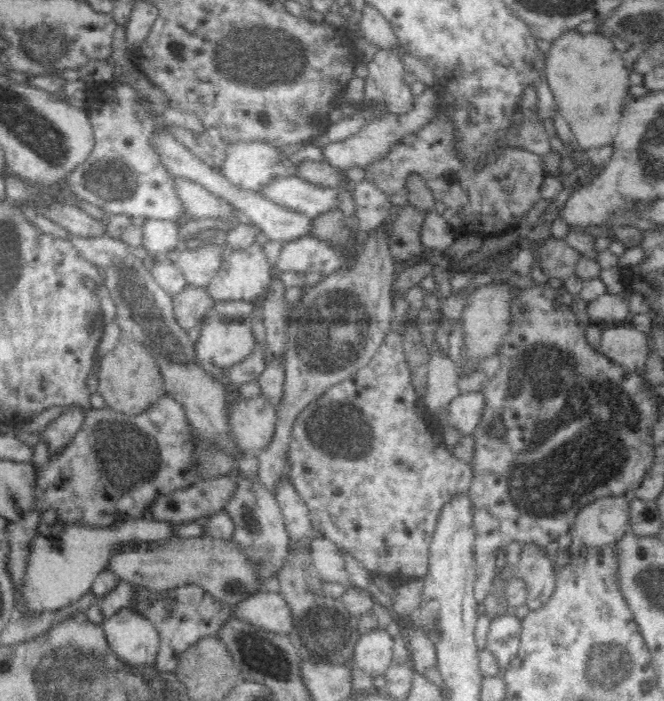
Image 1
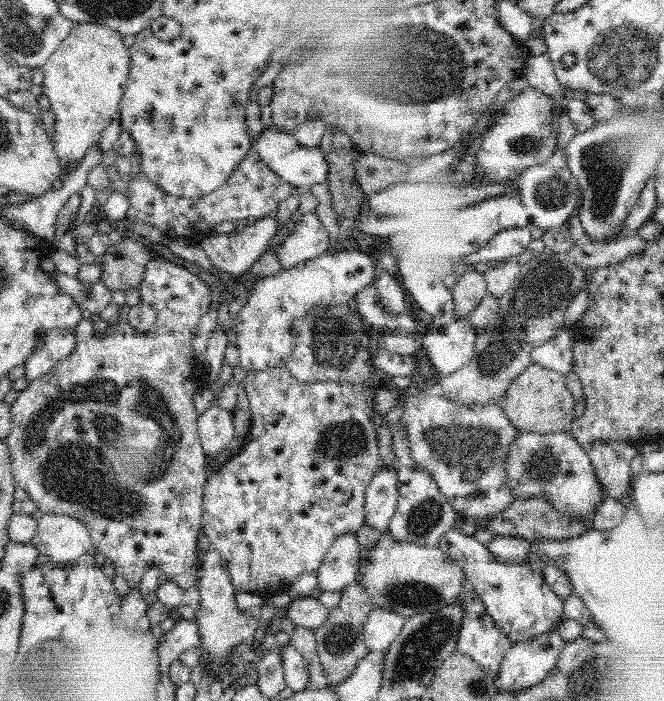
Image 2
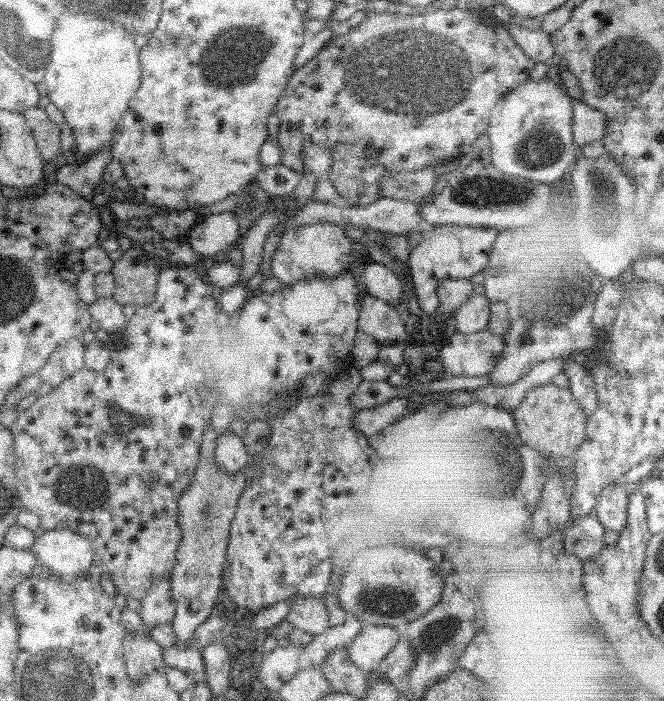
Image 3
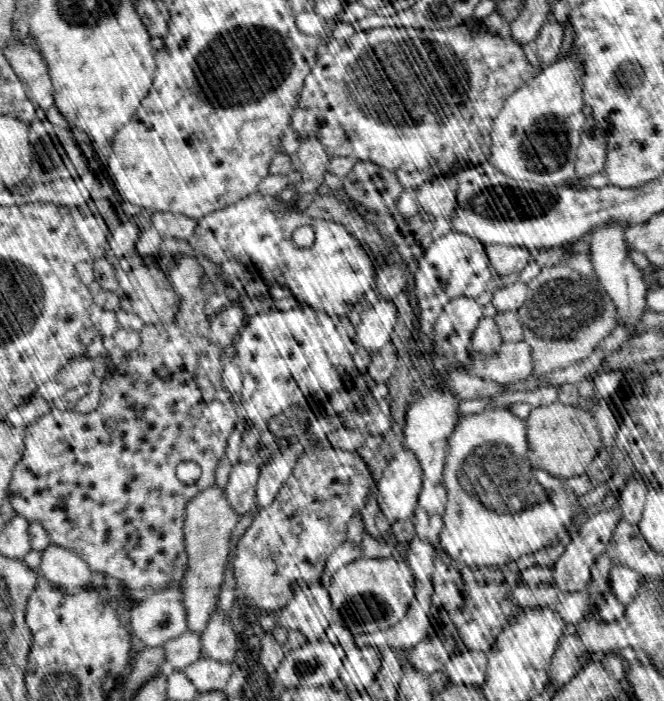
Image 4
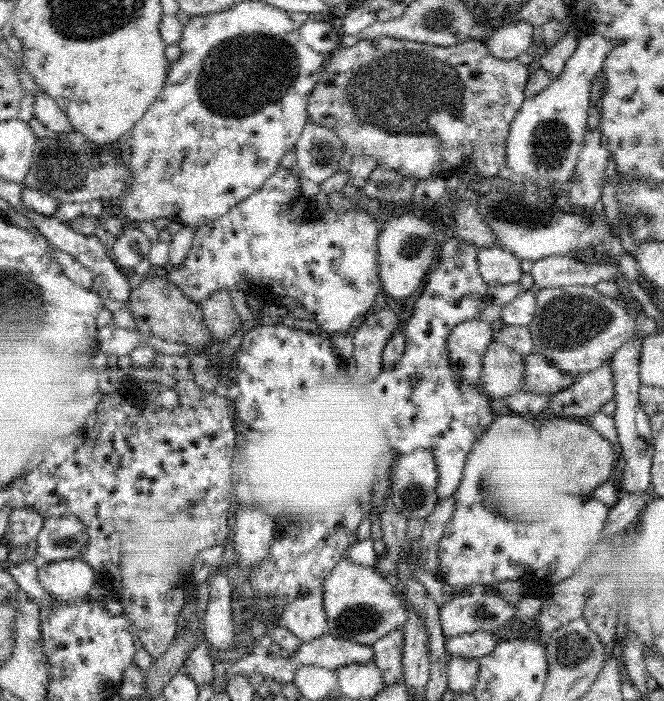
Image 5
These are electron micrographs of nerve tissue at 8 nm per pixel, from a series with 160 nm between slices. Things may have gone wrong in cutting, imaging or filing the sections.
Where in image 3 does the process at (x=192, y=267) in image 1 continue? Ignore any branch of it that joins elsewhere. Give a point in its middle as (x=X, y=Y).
(x=472, y=317)

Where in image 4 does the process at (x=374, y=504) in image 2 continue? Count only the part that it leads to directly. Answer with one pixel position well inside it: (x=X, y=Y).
(x=398, y=490)

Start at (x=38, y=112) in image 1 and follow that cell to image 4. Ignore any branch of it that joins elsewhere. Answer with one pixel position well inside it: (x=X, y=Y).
(x=623, y=281)

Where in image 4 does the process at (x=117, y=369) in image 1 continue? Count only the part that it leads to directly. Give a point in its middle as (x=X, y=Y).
(x=564, y=440)

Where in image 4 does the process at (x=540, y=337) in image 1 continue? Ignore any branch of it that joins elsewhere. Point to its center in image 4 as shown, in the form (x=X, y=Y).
(x=104, y=483)

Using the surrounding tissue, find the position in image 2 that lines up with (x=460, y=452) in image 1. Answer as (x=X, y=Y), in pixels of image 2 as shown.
(x=203, y=452)

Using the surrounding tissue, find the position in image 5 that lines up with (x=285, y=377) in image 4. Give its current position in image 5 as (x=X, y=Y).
(x=285, y=377)

